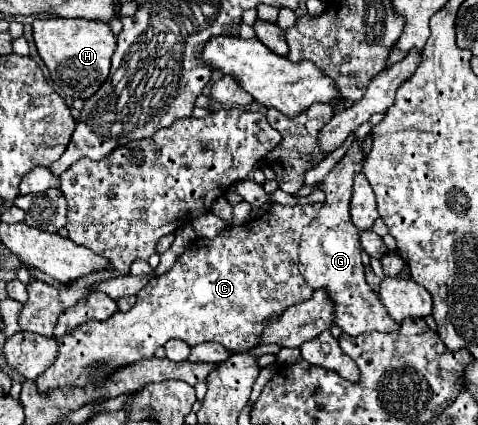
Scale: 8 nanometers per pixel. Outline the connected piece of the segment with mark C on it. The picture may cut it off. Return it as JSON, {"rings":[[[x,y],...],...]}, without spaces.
{"rings":[[[273,203],[265,215],[243,225],[227,225],[215,239],[195,239],[165,275],[151,279],[149,285],[137,293],[137,301],[127,313],[117,311],[107,321],[87,321],[73,329],[73,333],[61,337],[57,359],[37,377],[37,391],[47,393],[55,387],[81,387],[89,381],[103,381],[121,365],[153,357],[155,349],[163,347],[171,339],[181,339],[187,345],[217,341],[233,353],[255,349],[269,319],[277,319],[287,307],[307,301],[313,295],[313,289],[309,289],[299,273],[297,261],[301,231],[317,215],[319,207],[321,205],[289,207]]]}

